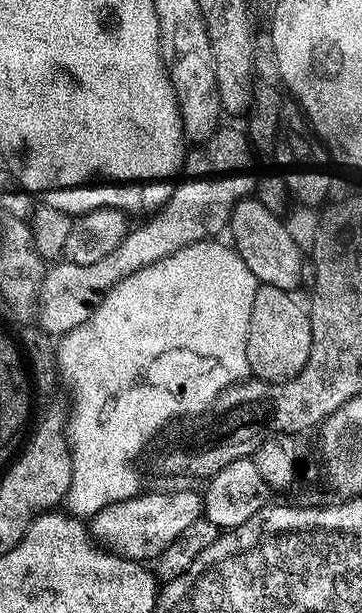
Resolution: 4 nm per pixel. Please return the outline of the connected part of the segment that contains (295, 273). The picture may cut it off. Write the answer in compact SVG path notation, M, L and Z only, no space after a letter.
M246 199L233 209L227 229L230 234L233 232L232 248L237 250L243 263L251 267L251 275L255 275L260 284L293 291L301 281L301 249L281 220L278 214L267 211L263 203Z

